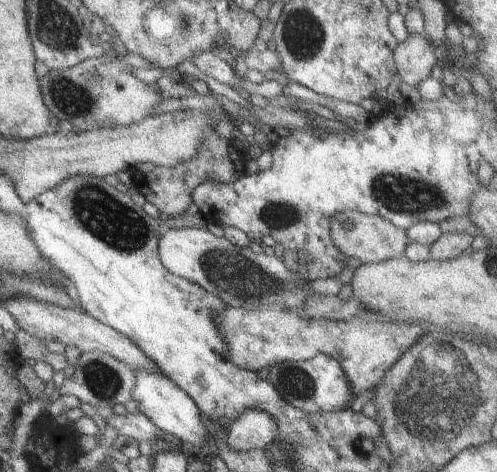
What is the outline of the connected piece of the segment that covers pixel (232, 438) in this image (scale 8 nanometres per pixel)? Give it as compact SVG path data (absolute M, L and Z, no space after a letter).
M243 410L225 434L225 444L237 452L259 451L273 441L275 420L263 410Z

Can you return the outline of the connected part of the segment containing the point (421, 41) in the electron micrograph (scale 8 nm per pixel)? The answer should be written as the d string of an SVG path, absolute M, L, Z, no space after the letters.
M409 32L403 42L397 41L393 60L400 80L414 87L430 77L431 69L436 63L432 42L421 34Z

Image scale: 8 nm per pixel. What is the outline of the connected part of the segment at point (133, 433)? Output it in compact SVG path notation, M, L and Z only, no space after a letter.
M112 411L109 412L107 426L113 428L113 432L121 434L123 437L131 438L135 442L153 442L154 438L159 438L161 431L155 428L151 421L141 413L124 413L118 415Z

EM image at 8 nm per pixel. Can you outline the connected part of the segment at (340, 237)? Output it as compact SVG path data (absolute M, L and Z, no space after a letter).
M359 212L332 214L328 220L328 231L331 244L347 258L359 260L360 264L375 264L399 257L409 243L403 229L376 215Z

